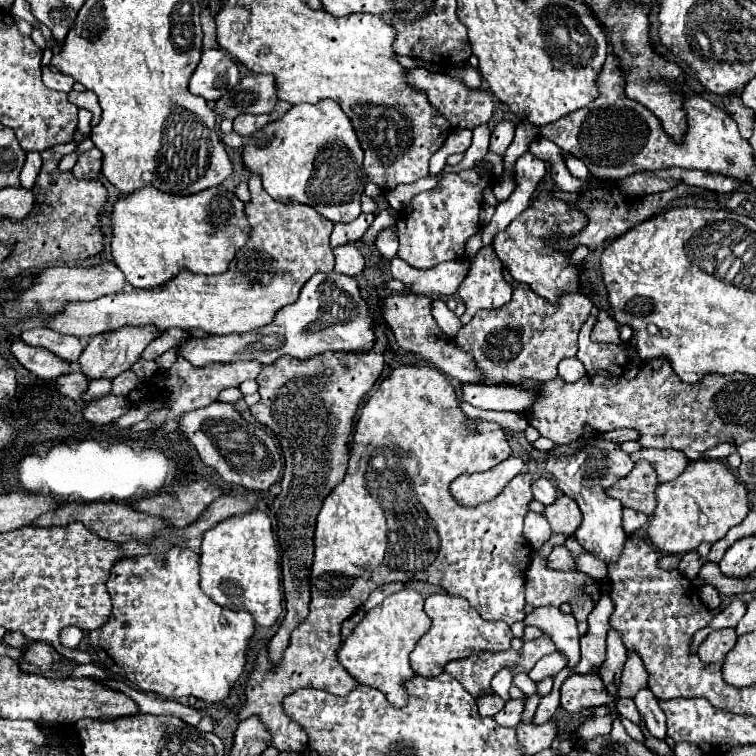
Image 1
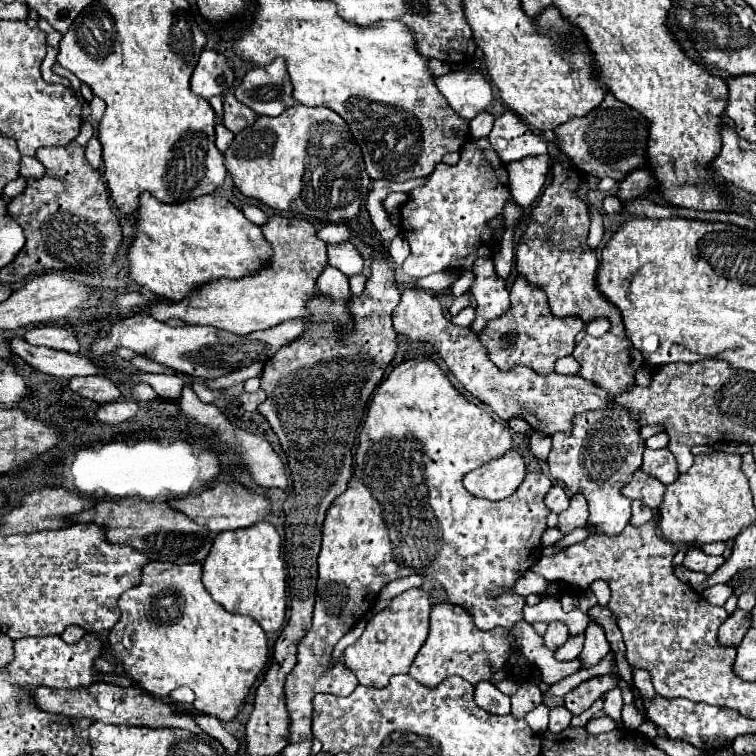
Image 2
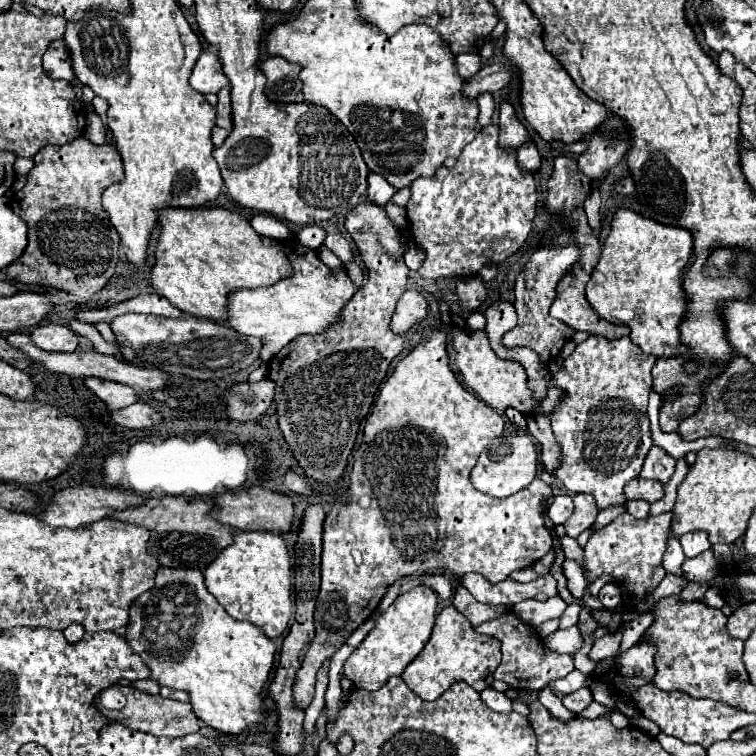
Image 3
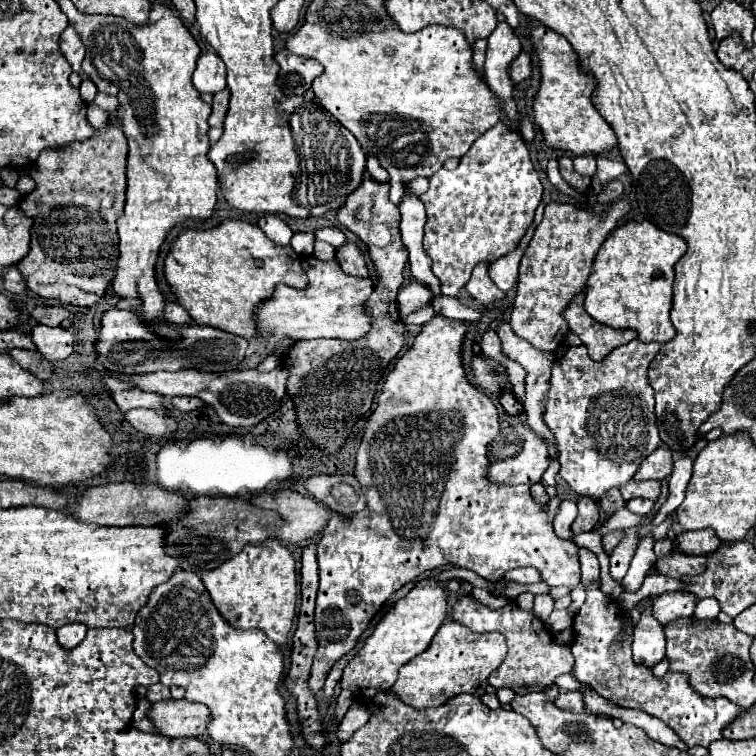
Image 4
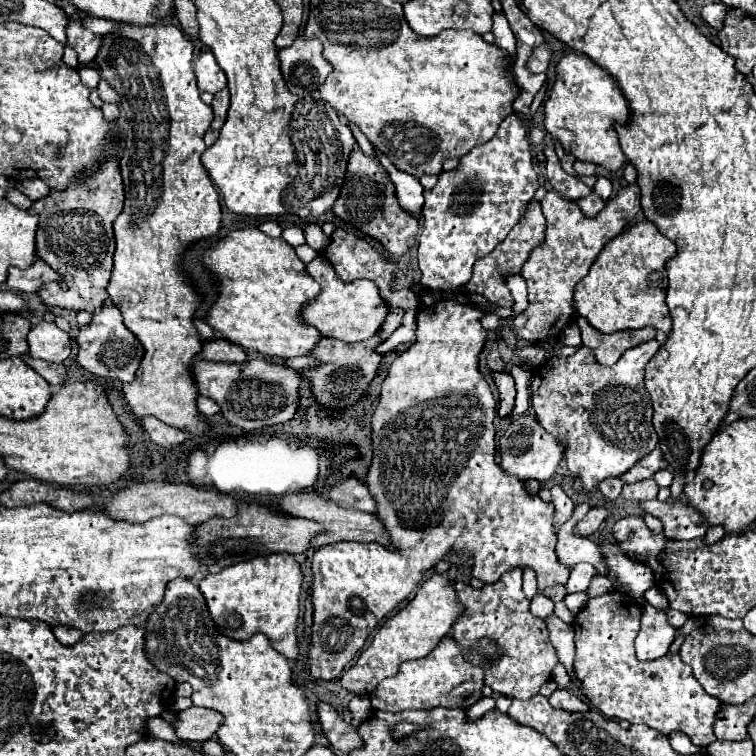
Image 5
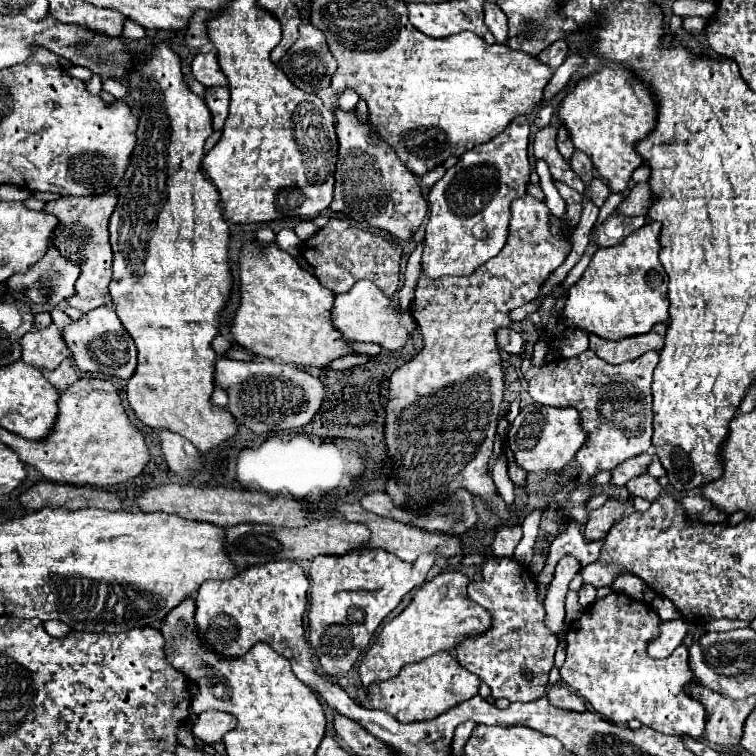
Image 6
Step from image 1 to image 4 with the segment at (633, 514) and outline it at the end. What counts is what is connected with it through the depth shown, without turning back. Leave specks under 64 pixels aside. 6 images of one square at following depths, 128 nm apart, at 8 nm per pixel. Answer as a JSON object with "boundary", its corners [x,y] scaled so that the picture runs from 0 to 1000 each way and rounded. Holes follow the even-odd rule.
{"boundary":[[[836,659],[836,661],[828,667],[828,672],[831,672],[833,677],[841,677],[841,680],[854,680],[854,677],[860,677],[860,675],[865,672],[865,667],[862,667],[860,661],[852,661],[852,659]]]}

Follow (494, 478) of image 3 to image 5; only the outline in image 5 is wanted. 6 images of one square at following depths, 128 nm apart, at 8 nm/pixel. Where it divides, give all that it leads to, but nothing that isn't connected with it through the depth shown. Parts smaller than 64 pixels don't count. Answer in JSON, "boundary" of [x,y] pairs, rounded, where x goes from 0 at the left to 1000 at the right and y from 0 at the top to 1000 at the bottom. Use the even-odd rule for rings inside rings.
{"boundary":[[[704,545],[690,548],[669,566],[669,571],[659,579],[659,595],[661,595],[661,619],[688,635],[706,632],[712,638],[720,638],[735,624],[743,608],[743,590],[733,577],[728,577],[714,566]]]}

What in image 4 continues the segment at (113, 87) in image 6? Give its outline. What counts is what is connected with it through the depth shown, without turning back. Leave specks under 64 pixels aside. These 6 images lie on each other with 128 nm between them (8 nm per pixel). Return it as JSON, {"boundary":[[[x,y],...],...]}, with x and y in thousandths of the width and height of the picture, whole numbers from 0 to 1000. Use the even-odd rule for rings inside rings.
{"boundary":[[[130,124],[130,127],[124,130],[124,135],[127,135],[135,146],[140,146],[143,151],[151,151],[153,143],[156,143],[156,132],[153,132],[151,127],[143,127],[143,124]]]}

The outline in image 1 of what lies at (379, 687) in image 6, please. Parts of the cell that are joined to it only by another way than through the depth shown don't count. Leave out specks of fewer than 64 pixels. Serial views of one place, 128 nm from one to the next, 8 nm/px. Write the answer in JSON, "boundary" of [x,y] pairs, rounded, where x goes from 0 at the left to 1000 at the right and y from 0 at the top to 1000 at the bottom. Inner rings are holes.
{"boundary":[[[593,783],[569,786],[561,799],[563,812],[571,820],[571,831],[553,847],[550,857],[542,865],[542,881],[556,894],[579,894],[595,873],[616,870],[627,862],[661,862],[675,857],[675,847],[680,844],[675,828],[667,823],[646,823],[638,820],[611,788],[598,788]]]}

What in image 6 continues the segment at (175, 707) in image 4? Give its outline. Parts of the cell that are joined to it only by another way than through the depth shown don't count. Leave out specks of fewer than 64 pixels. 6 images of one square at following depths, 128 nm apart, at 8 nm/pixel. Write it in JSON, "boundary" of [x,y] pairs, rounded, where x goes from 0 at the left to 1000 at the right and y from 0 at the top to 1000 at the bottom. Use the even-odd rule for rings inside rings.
{"boundary":[[[272,939],[267,944],[251,944],[249,958],[254,960],[257,976],[267,979],[270,984],[283,984],[291,981],[294,974],[312,960],[312,950],[299,942]]]}

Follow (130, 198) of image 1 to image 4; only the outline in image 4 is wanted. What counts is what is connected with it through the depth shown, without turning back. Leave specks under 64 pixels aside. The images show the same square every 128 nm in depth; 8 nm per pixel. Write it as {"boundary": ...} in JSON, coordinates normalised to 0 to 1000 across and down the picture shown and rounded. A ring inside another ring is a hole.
{"boundary":[[[299,288],[275,304],[238,304],[217,344],[217,368],[225,378],[225,386],[233,392],[233,399],[254,418],[259,429],[291,434],[323,447],[336,444],[336,407],[344,397],[360,392],[365,376],[381,376],[386,381],[405,381],[407,376],[407,368],[402,365],[402,357],[397,352],[397,339],[386,325],[360,323],[360,317],[354,317],[349,307],[344,307],[344,302],[339,302],[336,296],[307,288]]]}

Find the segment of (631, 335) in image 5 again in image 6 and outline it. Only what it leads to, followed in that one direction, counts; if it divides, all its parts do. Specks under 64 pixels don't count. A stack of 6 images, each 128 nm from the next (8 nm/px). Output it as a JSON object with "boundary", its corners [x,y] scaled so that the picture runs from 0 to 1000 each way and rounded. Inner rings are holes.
{"boundary":[[[868,429],[857,442],[831,444],[823,450],[796,450],[788,442],[778,442],[780,463],[791,474],[802,476],[804,481],[820,481],[828,476],[839,476],[857,463],[876,463],[881,434],[884,429]]]}

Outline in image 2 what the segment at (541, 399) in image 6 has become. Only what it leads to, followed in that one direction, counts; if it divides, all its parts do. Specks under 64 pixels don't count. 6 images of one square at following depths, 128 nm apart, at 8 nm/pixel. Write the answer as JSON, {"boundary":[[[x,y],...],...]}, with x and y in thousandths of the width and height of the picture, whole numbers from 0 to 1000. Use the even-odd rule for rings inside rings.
{"boundary":[[[802,442],[802,444],[794,444],[794,447],[783,447],[783,444],[772,444],[757,471],[767,479],[767,497],[772,497],[775,503],[783,503],[788,508],[794,508],[796,513],[802,513],[810,524],[823,519],[823,516],[831,516],[836,508],[839,508],[839,492],[844,484],[849,484],[852,474],[847,471],[847,466],[836,458],[836,452],[825,444],[812,444],[812,442]],[[804,537],[794,545],[772,545],[770,550],[762,550],[757,574],[730,577],[730,595],[725,603],[728,630],[743,638],[754,651],[772,653],[780,677],[780,706],[812,712],[833,688],[833,661],[820,653],[820,646],[849,614],[852,585],[844,577],[844,569],[847,563],[831,556],[828,540]]]}

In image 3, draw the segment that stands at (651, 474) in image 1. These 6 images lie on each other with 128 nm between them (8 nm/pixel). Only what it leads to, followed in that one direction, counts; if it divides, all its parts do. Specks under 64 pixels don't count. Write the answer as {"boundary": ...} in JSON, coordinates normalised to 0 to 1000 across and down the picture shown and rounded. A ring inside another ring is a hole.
{"boundary":[[[841,632],[836,635],[836,640],[828,640],[825,653],[831,656],[831,661],[854,661],[854,664],[868,664],[878,656],[876,651],[876,640],[868,635],[854,635],[854,632]]]}

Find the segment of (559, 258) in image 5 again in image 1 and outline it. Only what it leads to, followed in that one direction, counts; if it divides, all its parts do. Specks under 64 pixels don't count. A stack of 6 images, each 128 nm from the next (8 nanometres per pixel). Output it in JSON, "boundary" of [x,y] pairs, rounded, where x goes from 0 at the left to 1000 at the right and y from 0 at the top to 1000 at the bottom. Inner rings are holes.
{"boundary":[[[688,376],[688,378],[683,378],[683,381],[680,381],[677,397],[675,397],[672,402],[667,402],[664,407],[656,407],[656,410],[632,410],[632,413],[630,413],[630,418],[624,421],[624,426],[608,434],[608,439],[606,439],[606,444],[603,444],[603,458],[606,458],[608,463],[624,466],[627,479],[630,479],[630,484],[635,487],[638,500],[640,500],[640,505],[643,505],[643,508],[688,508],[690,503],[733,503],[733,500],[738,497],[738,481],[741,481],[741,476],[762,471],[762,466],[765,466],[765,439],[767,439],[767,431],[770,431],[770,429],[775,426],[775,421],[780,418],[783,405],[786,405],[786,402],[783,402],[783,397],[780,397],[778,392],[772,392],[772,389],[749,389],[749,392],[743,392],[743,394],[738,397],[738,402],[730,402],[728,397],[722,397],[722,394],[712,392],[712,389],[709,389],[701,378]]]}

